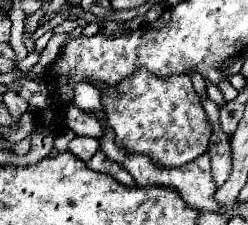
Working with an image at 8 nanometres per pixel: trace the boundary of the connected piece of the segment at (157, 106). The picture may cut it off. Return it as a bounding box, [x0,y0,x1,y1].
[100,70,212,168]

